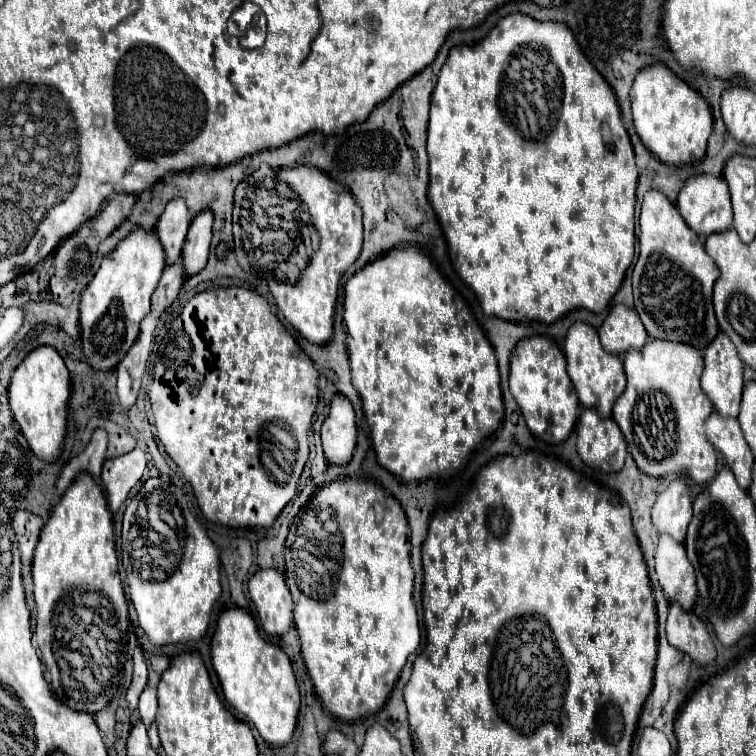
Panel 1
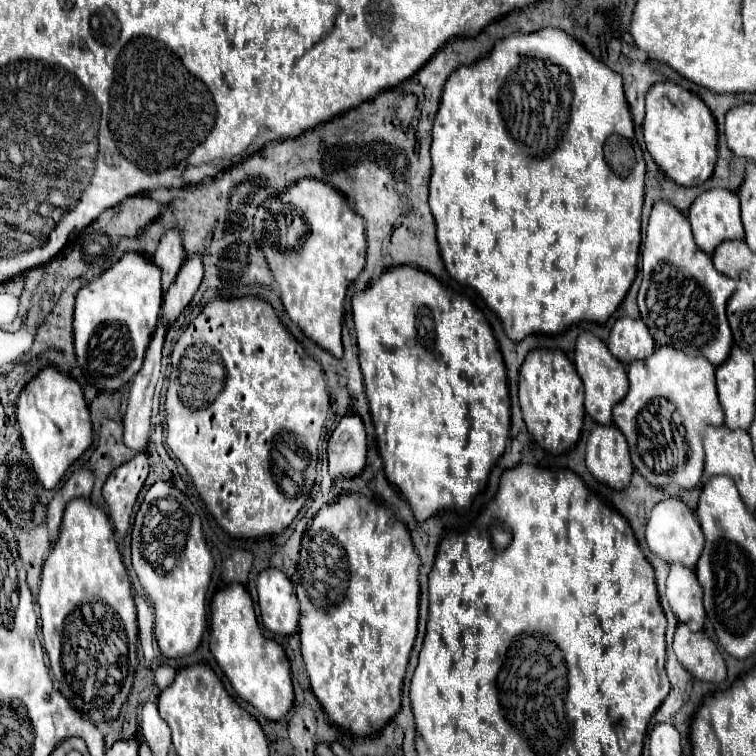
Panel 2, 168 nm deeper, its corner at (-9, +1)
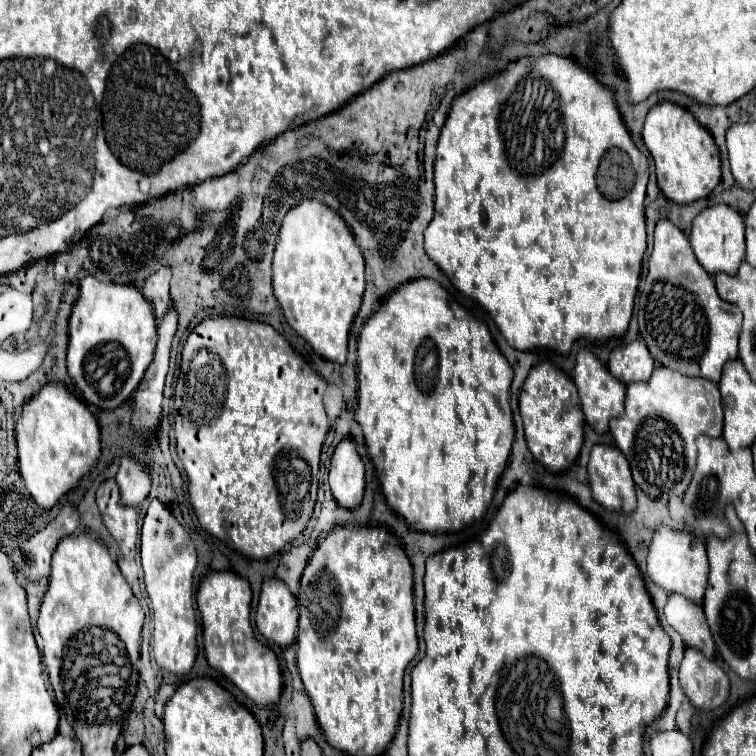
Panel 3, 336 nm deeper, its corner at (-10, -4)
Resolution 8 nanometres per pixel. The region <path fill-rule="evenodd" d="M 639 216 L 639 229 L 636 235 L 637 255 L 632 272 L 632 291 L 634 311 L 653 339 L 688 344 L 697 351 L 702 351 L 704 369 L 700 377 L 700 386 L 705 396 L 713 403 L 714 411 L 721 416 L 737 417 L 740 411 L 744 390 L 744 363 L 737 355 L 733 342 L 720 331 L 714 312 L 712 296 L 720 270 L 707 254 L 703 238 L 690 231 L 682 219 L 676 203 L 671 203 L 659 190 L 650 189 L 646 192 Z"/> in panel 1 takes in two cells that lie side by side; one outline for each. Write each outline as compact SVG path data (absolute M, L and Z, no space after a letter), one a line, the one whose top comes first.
M654 189L646 192L640 213L639 229L636 235L637 255L635 259L637 261L632 272L634 311L637 311L650 338L688 344L697 351L705 351L720 331L712 300L720 270L707 254L703 238L690 231L676 203L671 203L662 192Z
M719 331L713 343L709 343L709 347L702 351L702 356L704 359L704 369L700 377L702 392L711 400L714 411L718 414L737 417L744 390L744 363L737 355L733 342L726 334Z

